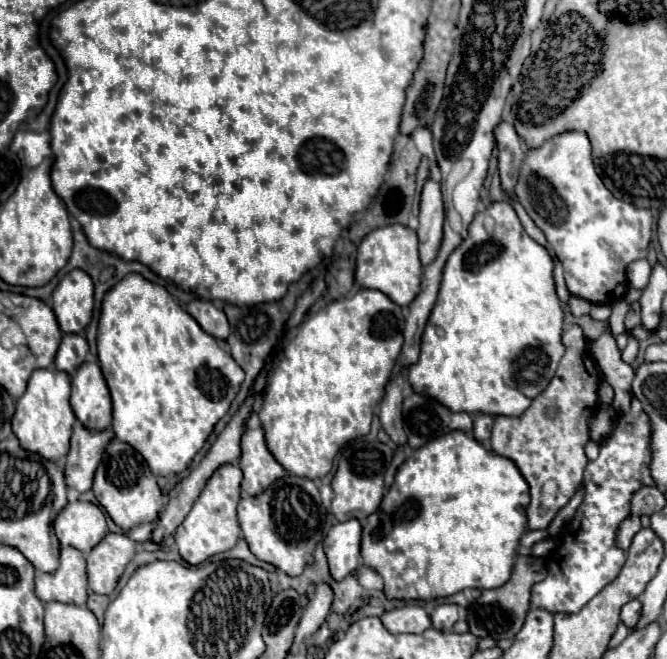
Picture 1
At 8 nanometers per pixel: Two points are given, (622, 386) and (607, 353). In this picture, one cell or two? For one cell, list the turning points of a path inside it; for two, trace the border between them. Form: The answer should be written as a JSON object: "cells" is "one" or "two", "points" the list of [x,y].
{"cells":"one","points":[[608,370]]}

